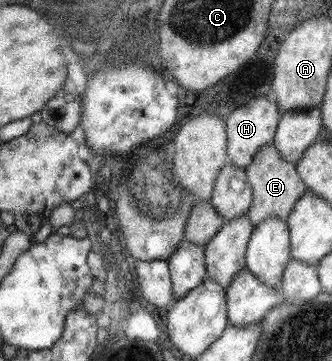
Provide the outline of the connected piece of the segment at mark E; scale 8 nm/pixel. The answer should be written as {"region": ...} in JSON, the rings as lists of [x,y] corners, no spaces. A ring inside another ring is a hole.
{"region":[[[273,142],[260,149],[250,165],[245,167],[244,172],[253,191],[253,203],[246,212],[253,226],[261,223],[262,220],[267,220],[267,217],[279,217],[286,221],[294,203],[307,191],[306,186],[302,183],[302,178],[299,177],[296,163],[284,161],[278,151],[274,149]]]}

